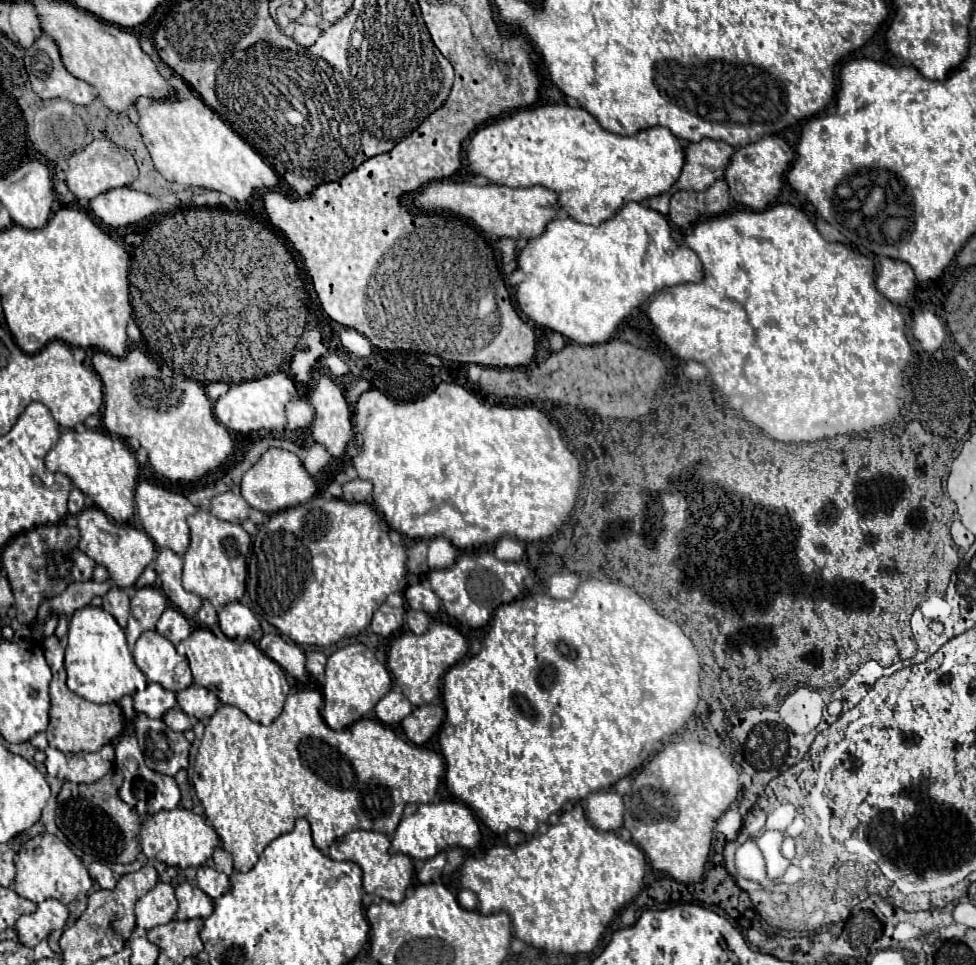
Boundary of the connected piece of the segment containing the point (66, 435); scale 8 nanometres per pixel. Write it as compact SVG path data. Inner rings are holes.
M67 430L61 434L55 448L51 448L47 454L45 466L49 472L61 472L69 476L73 486L79 488L85 496L91 496L93 502L117 524L127 524L133 516L139 464L133 448L121 438L113 438L101 430L85 430L81 434Z

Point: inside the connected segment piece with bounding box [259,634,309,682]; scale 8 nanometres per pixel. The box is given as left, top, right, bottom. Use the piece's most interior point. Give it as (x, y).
(290, 657)

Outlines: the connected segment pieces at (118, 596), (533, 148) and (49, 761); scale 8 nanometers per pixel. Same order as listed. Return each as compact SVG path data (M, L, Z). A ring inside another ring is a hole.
M111 588L103 596L103 608L117 620L117 624L121 624L121 628L127 626L127 618L129 618L129 594L127 592Z
M539 104L533 108L517 110L509 116L501 116L481 128L477 128L465 142L465 156L471 170L485 176L491 184L503 186L545 186L559 194L559 204L571 218L597 226L613 218L627 202L647 202L655 196L667 194L685 164L685 146L669 132L669 128L647 128L635 136L617 136L599 126L599 122L583 108Z
M111 744L103 746L99 752L67 753L47 747L45 766L47 772L61 780L69 780L75 784L93 784L103 778L107 770L113 766L113 748Z

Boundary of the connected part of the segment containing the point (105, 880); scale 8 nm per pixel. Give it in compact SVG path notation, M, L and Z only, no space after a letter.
M93 862L93 864L89 866L89 874L91 874L91 878L97 882L94 883L92 892L100 890L99 886L101 886L101 888L107 888L107 890L113 890L115 884L117 884L113 872L111 872L107 866L99 864L99 862Z

